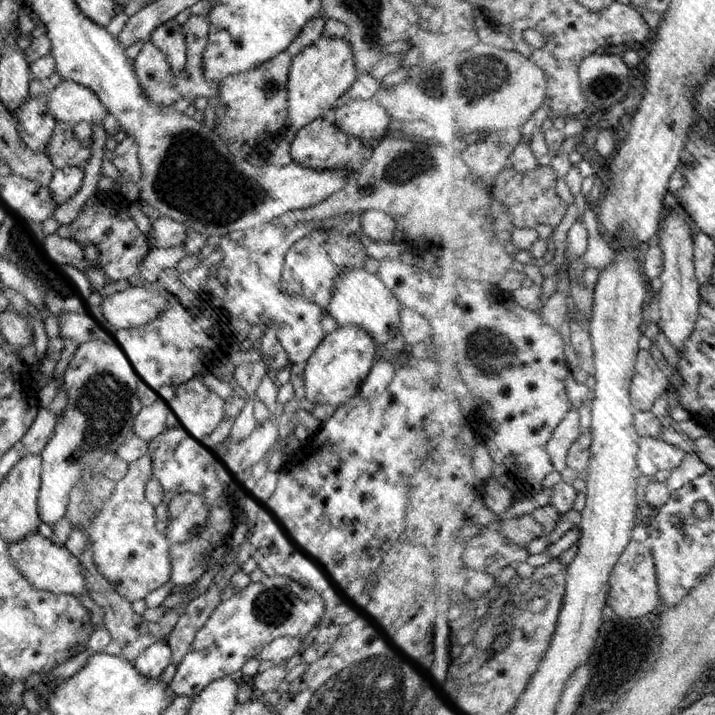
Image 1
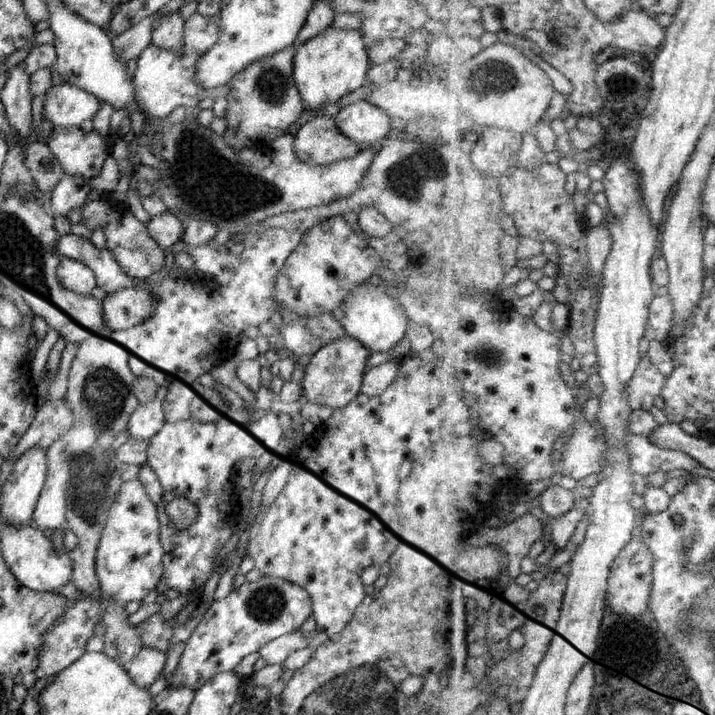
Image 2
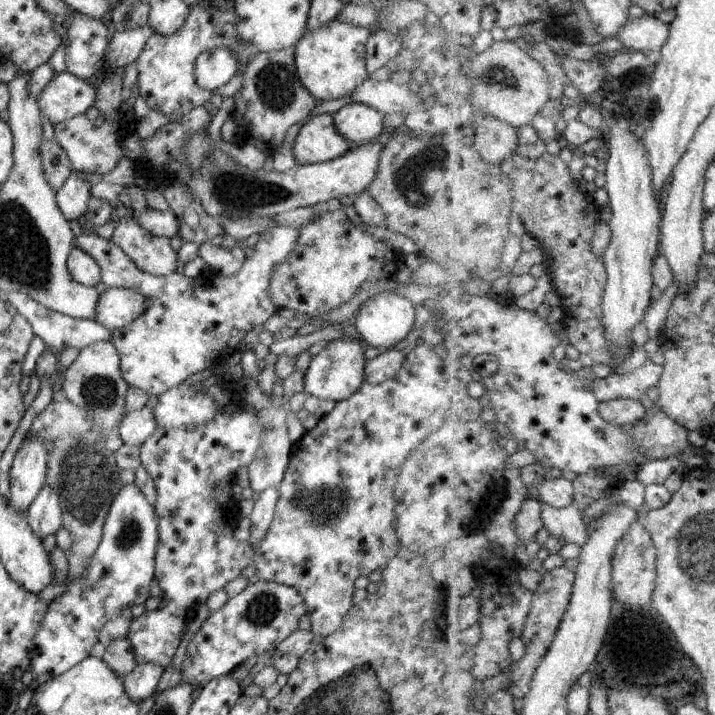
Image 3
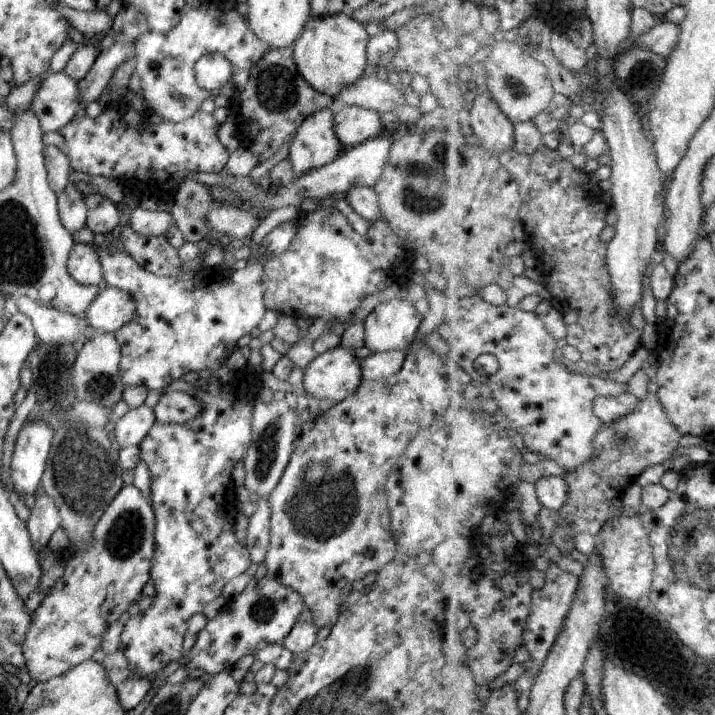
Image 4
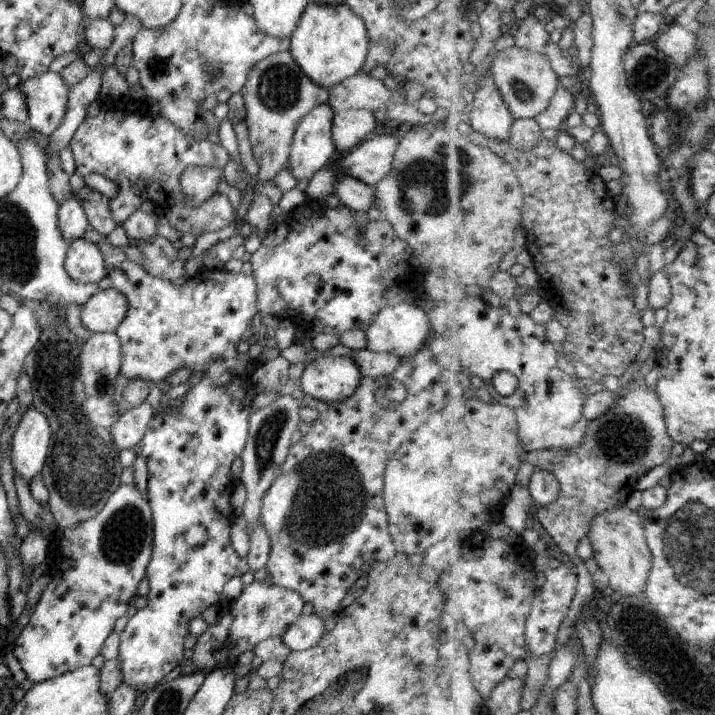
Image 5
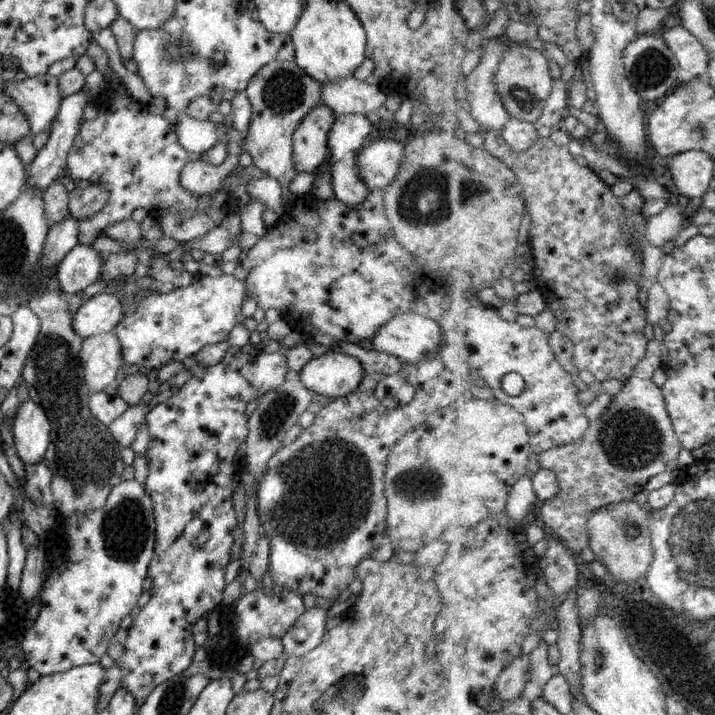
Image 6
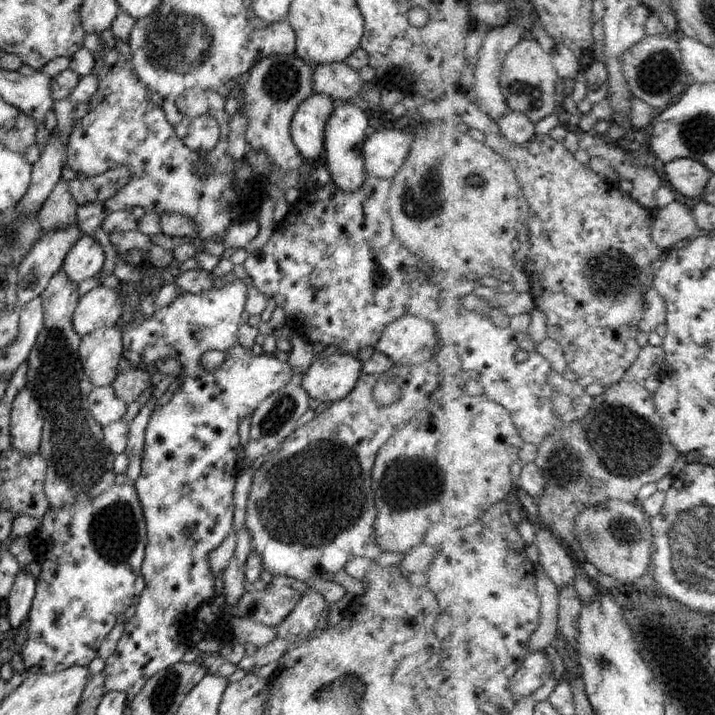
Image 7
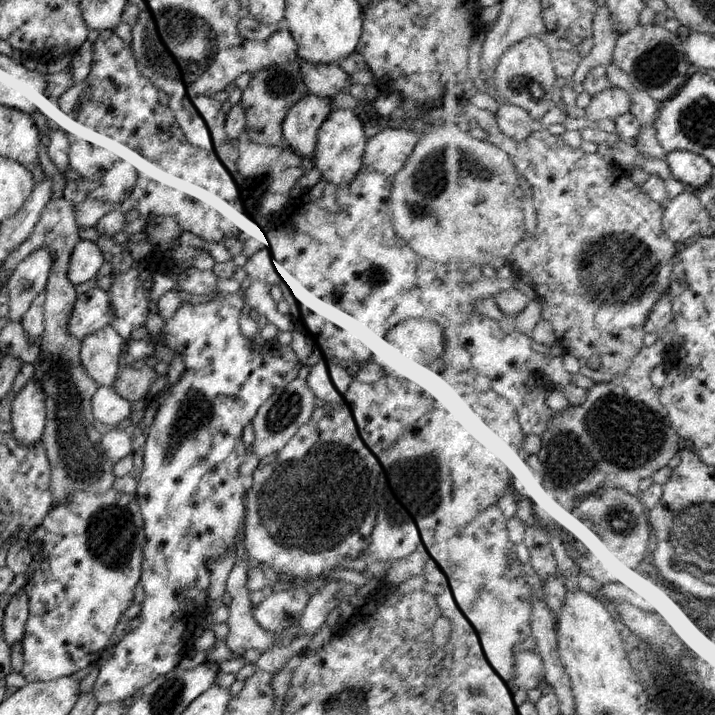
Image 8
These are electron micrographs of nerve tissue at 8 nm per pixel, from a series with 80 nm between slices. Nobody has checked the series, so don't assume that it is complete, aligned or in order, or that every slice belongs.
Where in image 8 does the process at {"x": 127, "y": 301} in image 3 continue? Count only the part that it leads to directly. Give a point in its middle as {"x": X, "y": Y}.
{"x": 93, "y": 309}

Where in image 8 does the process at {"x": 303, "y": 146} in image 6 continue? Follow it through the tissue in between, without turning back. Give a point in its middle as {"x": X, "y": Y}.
{"x": 301, "y": 121}

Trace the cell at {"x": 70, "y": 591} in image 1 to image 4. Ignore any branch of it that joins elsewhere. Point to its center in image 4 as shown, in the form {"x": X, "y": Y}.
{"x": 7, "y": 535}

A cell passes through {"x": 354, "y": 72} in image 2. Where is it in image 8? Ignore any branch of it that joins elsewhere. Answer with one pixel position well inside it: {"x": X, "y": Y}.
{"x": 325, "y": 20}

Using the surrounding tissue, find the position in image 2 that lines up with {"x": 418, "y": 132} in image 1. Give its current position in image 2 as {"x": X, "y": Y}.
{"x": 421, "y": 135}

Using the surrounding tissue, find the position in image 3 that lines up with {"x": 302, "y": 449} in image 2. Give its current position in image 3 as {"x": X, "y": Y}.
{"x": 307, "y": 442}

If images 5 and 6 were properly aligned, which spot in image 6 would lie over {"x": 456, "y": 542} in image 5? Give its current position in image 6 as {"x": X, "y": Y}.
{"x": 458, "y": 540}

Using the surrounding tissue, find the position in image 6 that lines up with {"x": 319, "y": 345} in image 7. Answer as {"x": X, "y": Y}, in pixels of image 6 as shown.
{"x": 319, "y": 341}

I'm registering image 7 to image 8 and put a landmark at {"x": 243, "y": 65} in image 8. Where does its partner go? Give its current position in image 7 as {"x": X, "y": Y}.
{"x": 246, "y": 60}

